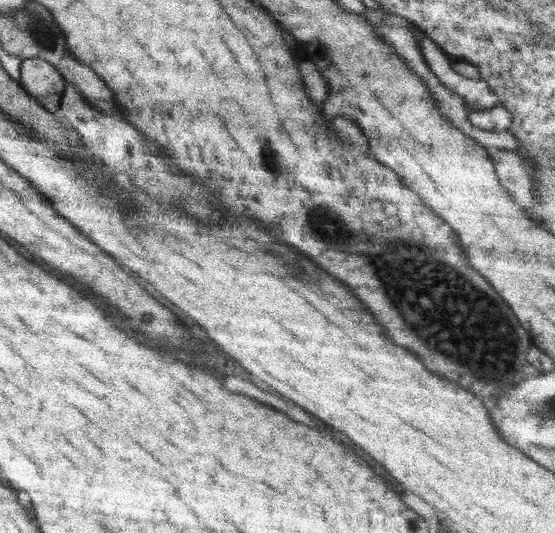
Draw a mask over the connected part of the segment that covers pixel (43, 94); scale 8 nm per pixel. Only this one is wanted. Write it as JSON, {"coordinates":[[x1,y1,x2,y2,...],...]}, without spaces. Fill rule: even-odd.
{"coordinates":[[41,58,23,60,19,82,37,100,37,104,46,110,58,110,66,83,48,61]]}

